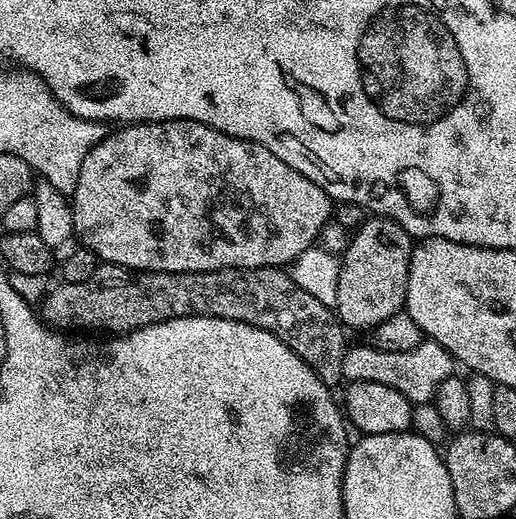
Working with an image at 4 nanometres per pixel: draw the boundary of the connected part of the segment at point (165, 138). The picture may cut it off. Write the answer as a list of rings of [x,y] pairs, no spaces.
[[[150,120],[133,122],[117,127],[117,132],[109,131],[103,140],[90,149],[82,159],[77,186],[70,195],[72,206],[72,234],[79,247],[88,248],[96,255],[97,261],[106,264],[121,264],[123,268],[133,268],[135,272],[205,272],[223,268],[279,268],[291,265],[302,254],[302,250],[313,247],[328,219],[333,219],[334,201],[306,174],[298,174],[294,166],[286,166],[278,154],[258,142],[228,136],[222,130],[214,130],[209,124],[193,120]]]

